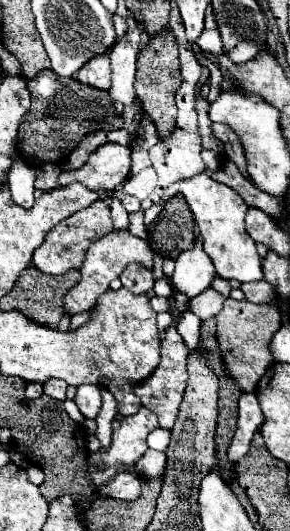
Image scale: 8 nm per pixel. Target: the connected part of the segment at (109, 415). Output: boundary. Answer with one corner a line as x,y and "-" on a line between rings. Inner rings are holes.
99,388
101,396
103,396
103,406
97,420
97,432
95,436
99,438
101,446
109,448
109,438
111,438
111,422
117,418
117,402
113,398
113,394
107,388

